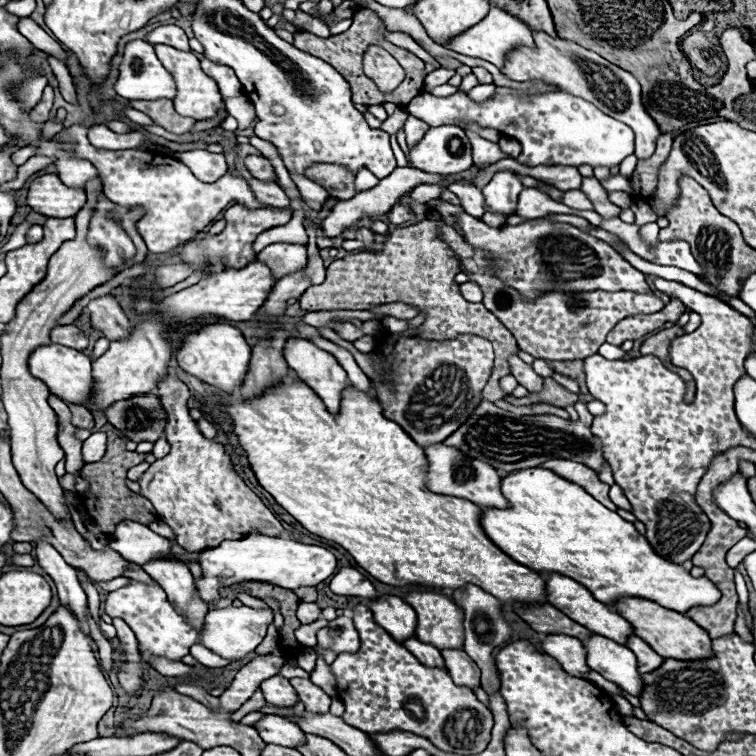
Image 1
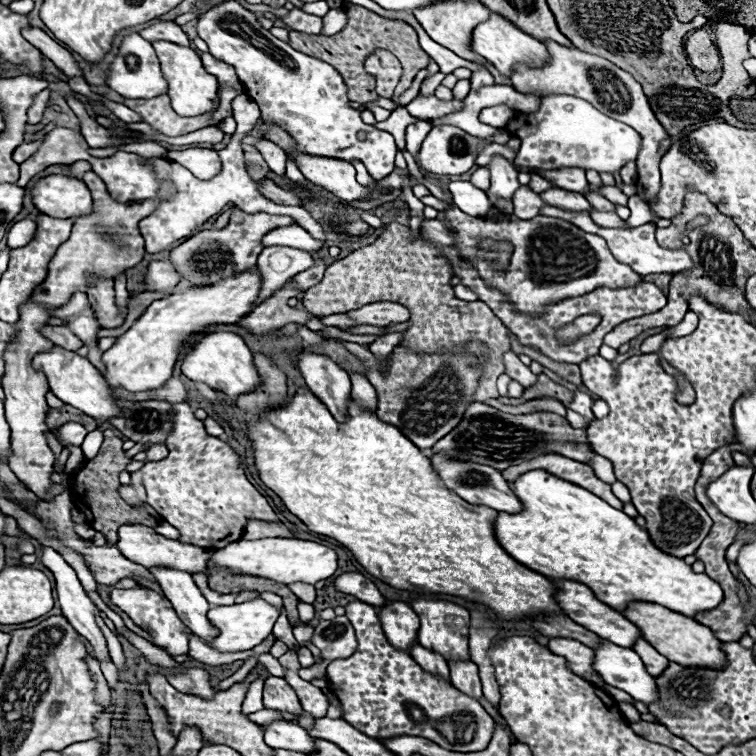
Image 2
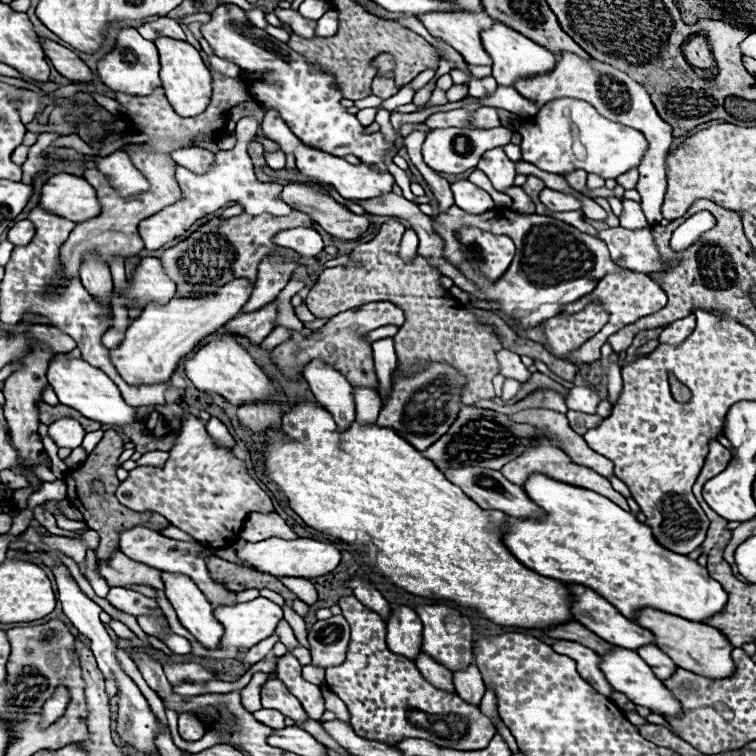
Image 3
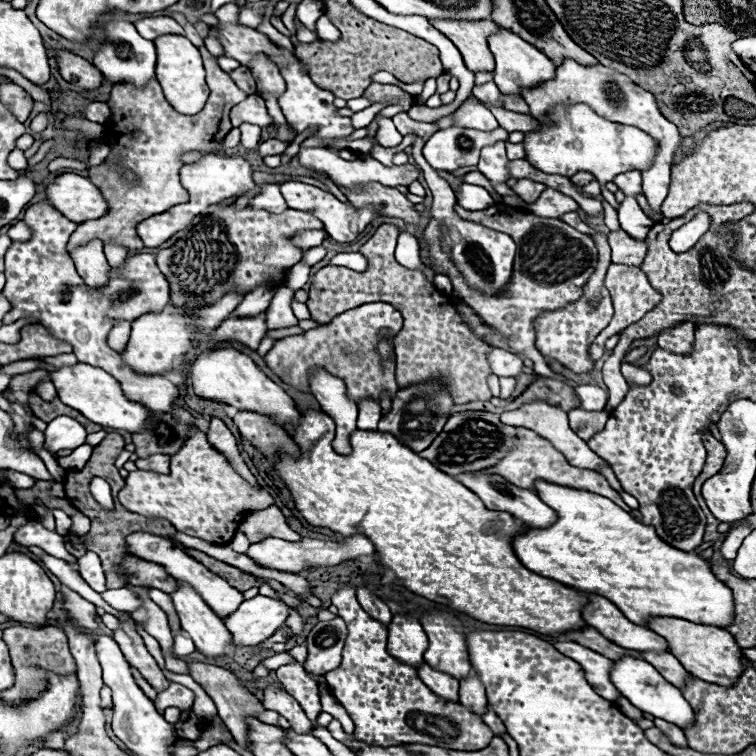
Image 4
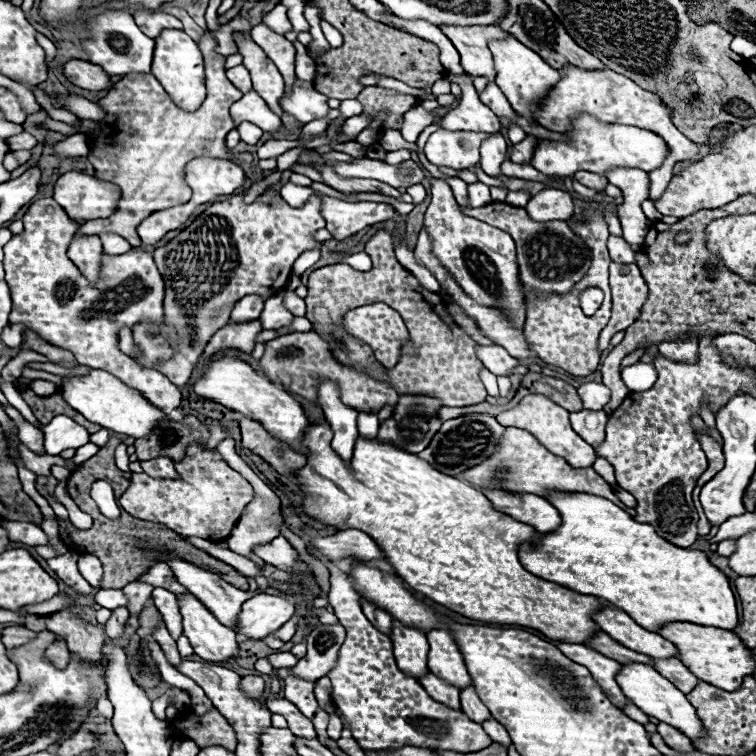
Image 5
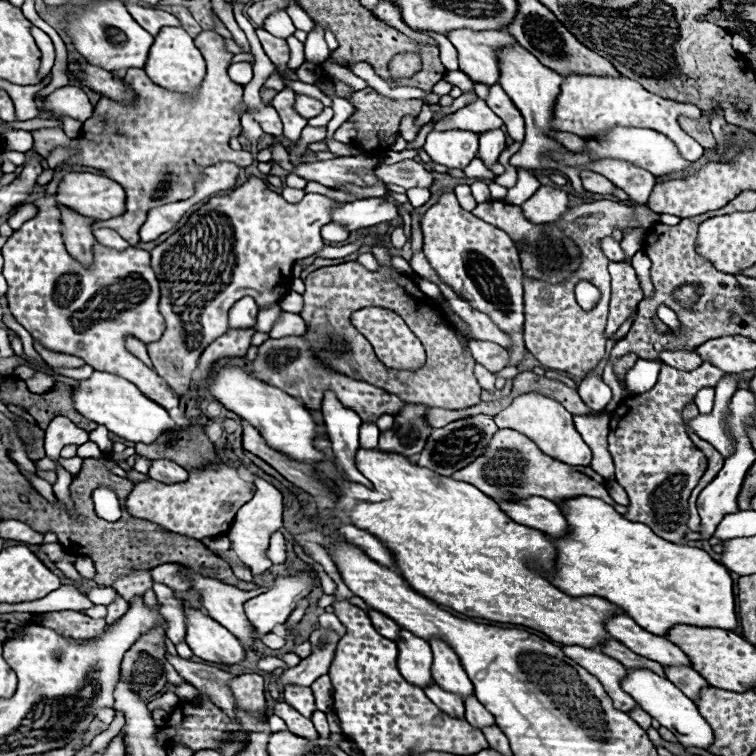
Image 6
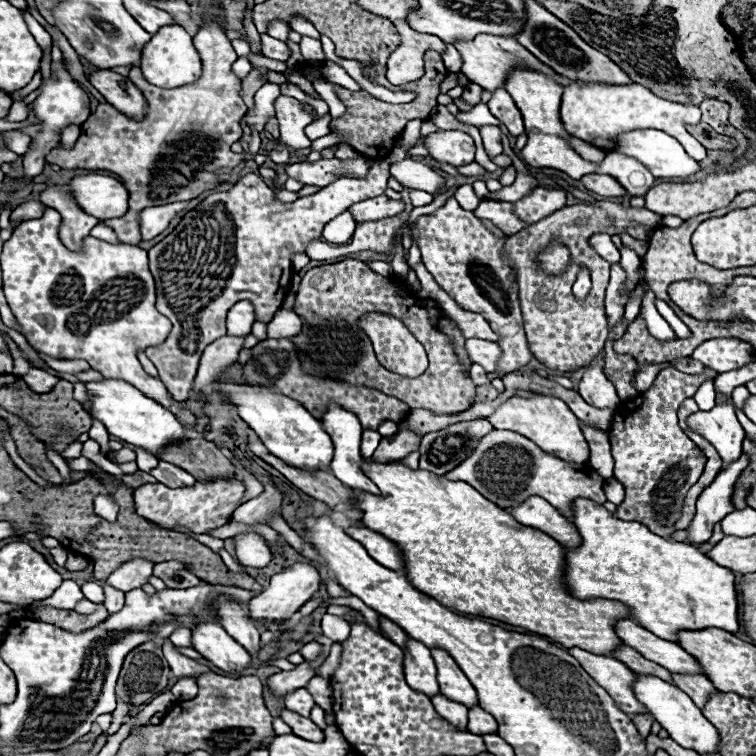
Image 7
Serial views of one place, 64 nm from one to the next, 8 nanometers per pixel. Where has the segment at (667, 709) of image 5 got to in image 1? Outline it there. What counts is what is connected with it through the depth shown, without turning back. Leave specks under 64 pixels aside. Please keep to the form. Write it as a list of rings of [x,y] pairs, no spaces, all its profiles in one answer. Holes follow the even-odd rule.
[[[592,634],[584,640],[584,648],[588,652],[588,666],[600,672],[610,682],[618,684],[632,696],[642,694],[642,680],[636,668],[636,656],[626,646],[616,644],[600,634]]]

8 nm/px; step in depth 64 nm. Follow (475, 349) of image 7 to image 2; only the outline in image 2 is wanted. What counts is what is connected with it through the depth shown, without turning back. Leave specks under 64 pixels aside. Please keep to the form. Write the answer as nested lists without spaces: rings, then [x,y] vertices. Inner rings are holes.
[[[506,352],[506,354],[504,354],[504,364],[506,364],[506,374],[508,374],[512,380],[520,382],[524,388],[530,388],[530,386],[536,384],[538,376],[532,374],[532,370],[530,370],[526,364],[522,364],[520,358],[518,358],[514,352]]]

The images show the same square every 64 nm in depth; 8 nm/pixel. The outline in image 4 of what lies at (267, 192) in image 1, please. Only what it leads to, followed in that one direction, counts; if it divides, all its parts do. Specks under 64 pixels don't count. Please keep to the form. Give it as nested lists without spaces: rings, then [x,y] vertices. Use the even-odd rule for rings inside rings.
[[[286,182],[286,184],[282,184],[282,196],[284,196],[284,200],[288,202],[290,208],[312,212],[318,220],[322,220],[324,230],[336,242],[352,242],[360,232],[364,232],[364,228],[376,216],[380,216],[376,210],[370,210],[370,208],[350,208],[344,202],[340,202],[338,198],[334,198],[332,194],[328,194],[328,192],[324,192],[324,190],[316,188],[316,186],[310,186],[310,184],[302,184],[302,182]]]

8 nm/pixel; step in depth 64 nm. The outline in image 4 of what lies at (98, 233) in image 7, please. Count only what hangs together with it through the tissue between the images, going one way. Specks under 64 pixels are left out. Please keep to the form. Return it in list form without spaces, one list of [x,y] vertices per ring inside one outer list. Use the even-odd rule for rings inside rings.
[[[106,244],[104,254],[106,254],[112,268],[120,268],[124,264],[124,258],[128,256],[128,250],[124,246],[118,246],[118,244]]]

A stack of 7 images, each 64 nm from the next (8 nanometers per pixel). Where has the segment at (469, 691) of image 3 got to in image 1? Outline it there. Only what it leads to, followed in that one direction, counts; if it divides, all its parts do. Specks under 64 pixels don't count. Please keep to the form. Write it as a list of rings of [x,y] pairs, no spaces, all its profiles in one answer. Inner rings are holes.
[[[446,648],[440,652],[442,652],[446,668],[448,668],[452,680],[456,680],[456,684],[468,686],[472,690],[476,690],[480,686],[480,668],[464,650]]]

